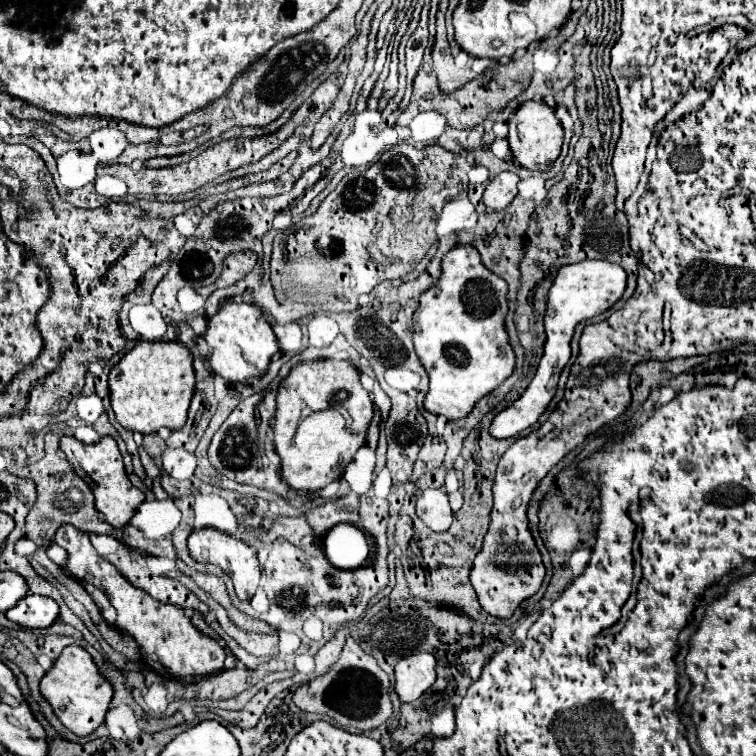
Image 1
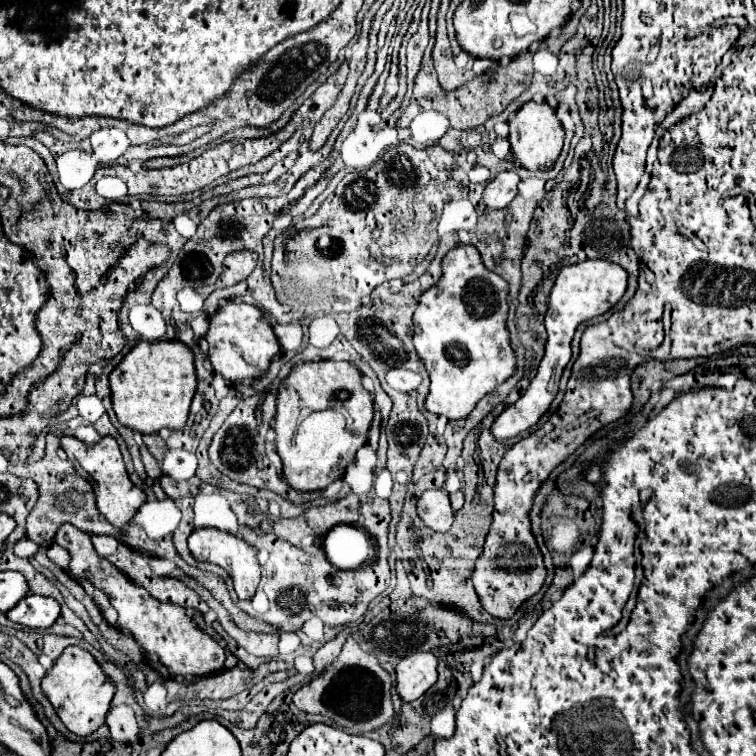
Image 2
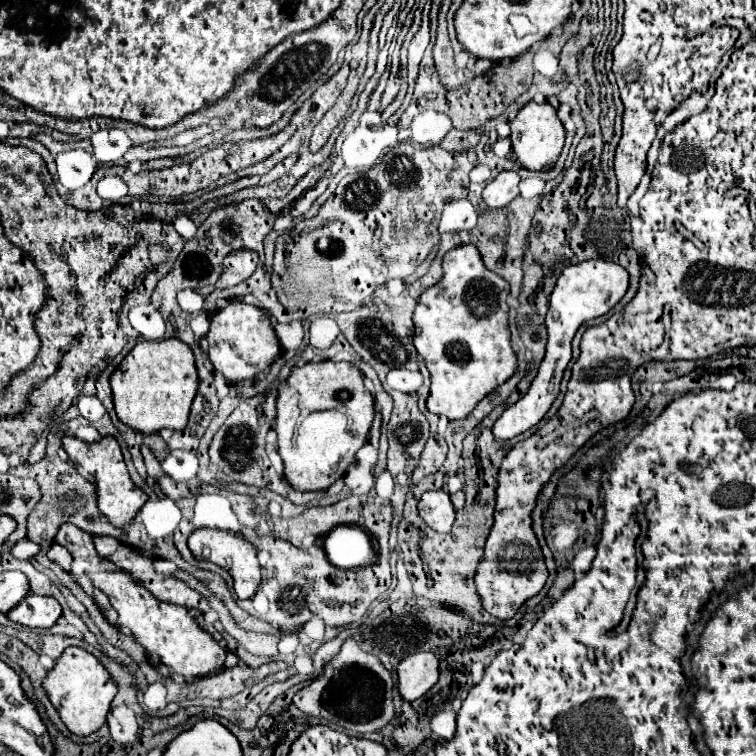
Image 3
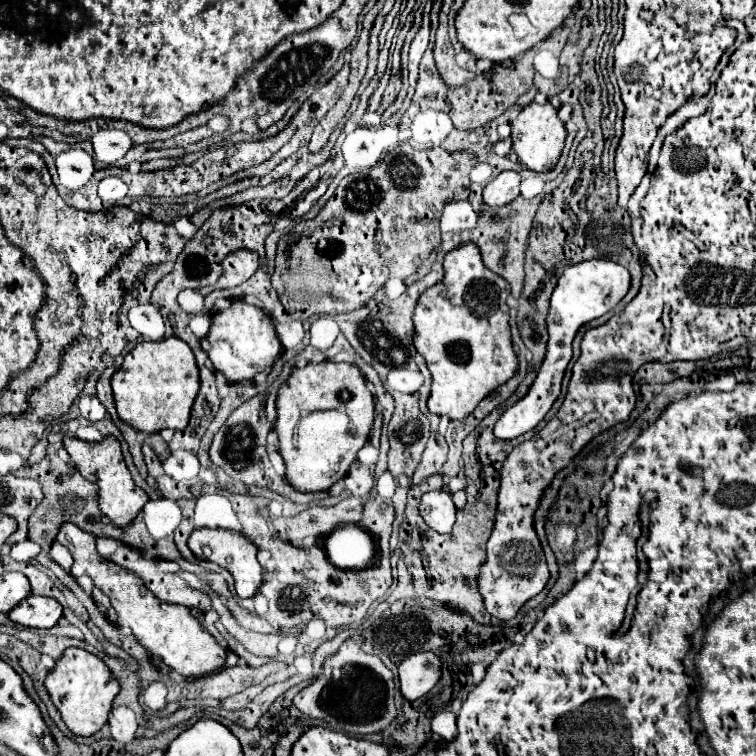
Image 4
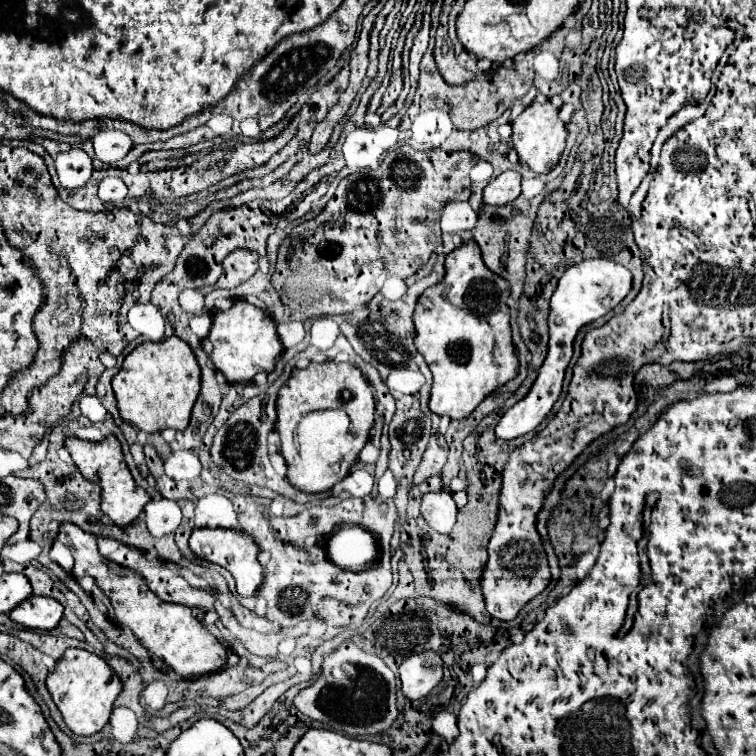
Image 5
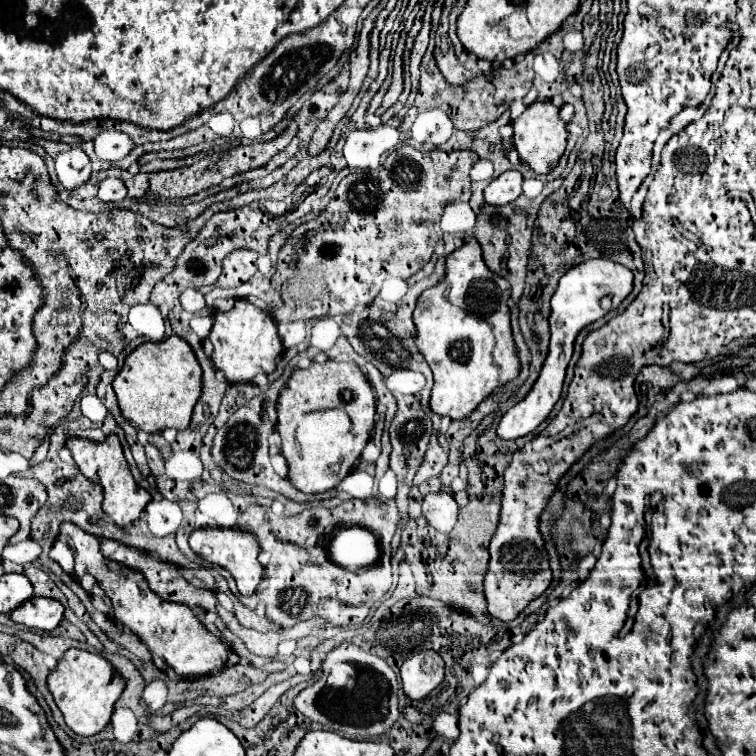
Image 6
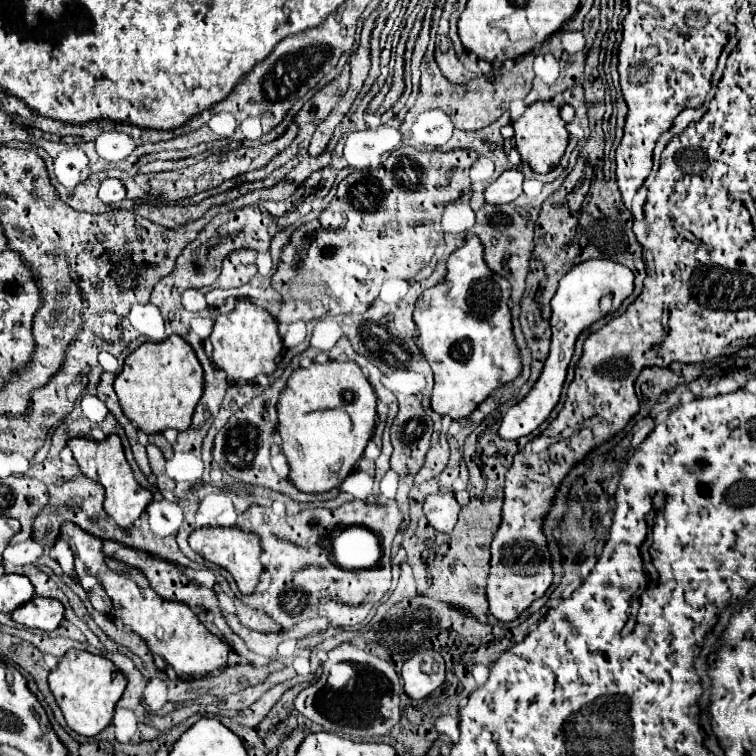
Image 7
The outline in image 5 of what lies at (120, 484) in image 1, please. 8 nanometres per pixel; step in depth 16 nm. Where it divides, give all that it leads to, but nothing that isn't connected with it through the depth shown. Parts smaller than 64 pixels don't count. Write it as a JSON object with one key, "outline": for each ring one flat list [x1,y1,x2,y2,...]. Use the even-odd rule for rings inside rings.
{"outline":[[106,436,102,442,88,442,88,440,80,440,80,438,66,438,64,440,64,448,70,452,76,468,80,470,80,474,90,480,96,482,100,486,100,508,102,512,120,528,130,526,136,516,140,514,140,508,144,508,144,504,150,500,150,496,138,488,132,480,132,474,124,462,124,454,120,448,120,442,116,436]]}

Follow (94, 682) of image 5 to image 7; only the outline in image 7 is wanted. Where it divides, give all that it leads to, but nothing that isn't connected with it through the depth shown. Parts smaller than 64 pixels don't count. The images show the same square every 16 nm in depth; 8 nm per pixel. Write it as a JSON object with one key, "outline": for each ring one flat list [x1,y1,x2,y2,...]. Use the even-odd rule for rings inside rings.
{"outline":[[74,648,62,656,56,670,48,676,50,692,56,696,66,724,80,736,94,736,112,722,114,706,124,692,124,684,126,680,116,672,116,666,108,658]]}

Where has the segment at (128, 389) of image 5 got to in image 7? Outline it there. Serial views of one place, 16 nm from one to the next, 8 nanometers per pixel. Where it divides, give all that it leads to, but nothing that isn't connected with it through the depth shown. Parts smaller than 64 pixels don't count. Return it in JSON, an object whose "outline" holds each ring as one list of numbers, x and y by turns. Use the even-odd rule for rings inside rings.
{"outline":[[170,336,162,342,144,342,138,346,126,358,122,372,114,380,114,390,124,416,146,434,164,432,166,428,186,430,192,422,194,408,202,398,202,388,202,366,192,346,180,336]]}

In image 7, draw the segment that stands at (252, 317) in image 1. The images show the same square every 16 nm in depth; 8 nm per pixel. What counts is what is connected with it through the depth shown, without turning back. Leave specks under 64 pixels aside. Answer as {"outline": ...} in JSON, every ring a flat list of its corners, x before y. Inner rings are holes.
{"outline":[[238,300,232,312,220,314,214,320,210,342,214,346,212,362,216,368,226,372,230,384,250,382,258,374,272,374,284,352,284,344,278,334,278,322,266,310,254,306,248,300]]}

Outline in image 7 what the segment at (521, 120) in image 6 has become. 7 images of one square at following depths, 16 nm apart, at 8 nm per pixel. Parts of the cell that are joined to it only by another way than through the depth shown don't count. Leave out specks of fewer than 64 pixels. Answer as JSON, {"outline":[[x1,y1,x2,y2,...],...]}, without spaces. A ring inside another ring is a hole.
{"outline":[[534,102,526,108,526,112,512,122,514,126,514,146,522,158,534,172,546,174,554,170,568,146,568,130,566,122,560,118,560,110,546,102]]}

